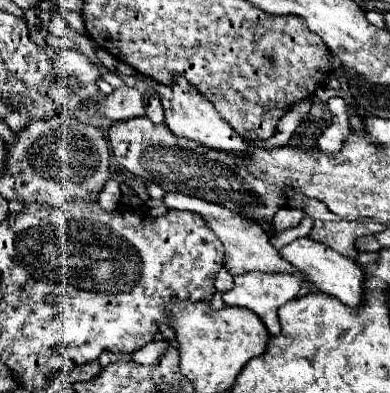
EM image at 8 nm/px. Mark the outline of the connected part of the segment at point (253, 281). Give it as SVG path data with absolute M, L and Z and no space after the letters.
M245 272L235 276L235 286L223 294L223 302L229 306L241 306L241 308L249 308L253 310L263 324L267 326L271 336L277 336L281 332L279 326L279 318L277 318L277 310L279 306L283 306L285 302L293 300L295 296L301 294L303 288L303 280L299 280L299 276L295 274L267 274L267 272Z

